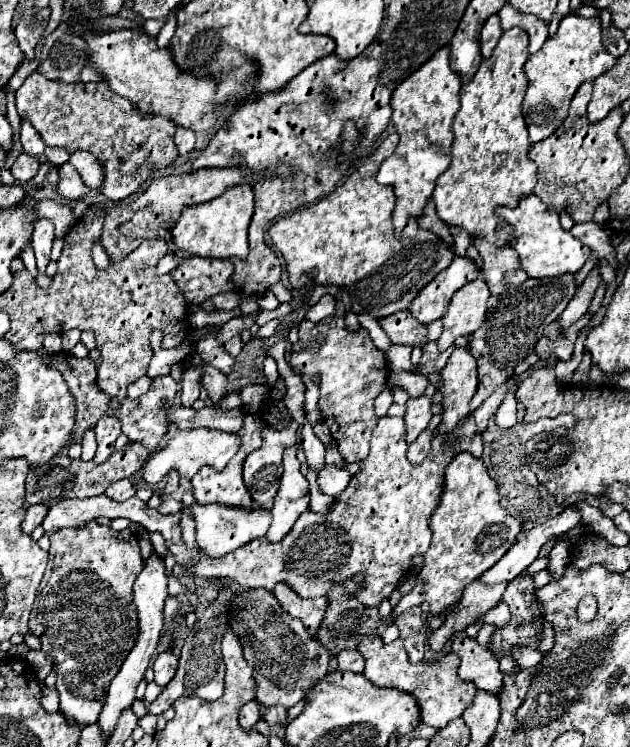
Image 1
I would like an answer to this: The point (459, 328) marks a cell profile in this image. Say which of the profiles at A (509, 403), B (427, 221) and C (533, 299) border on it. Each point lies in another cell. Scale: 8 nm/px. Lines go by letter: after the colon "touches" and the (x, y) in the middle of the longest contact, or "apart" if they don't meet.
A: apart
B: apart
C: touches (484, 319)

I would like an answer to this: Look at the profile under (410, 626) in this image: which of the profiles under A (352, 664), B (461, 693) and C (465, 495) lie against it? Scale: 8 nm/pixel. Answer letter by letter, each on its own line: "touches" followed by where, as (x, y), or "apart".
A: apart
B: touches (407, 654)
C: touches (410, 607)

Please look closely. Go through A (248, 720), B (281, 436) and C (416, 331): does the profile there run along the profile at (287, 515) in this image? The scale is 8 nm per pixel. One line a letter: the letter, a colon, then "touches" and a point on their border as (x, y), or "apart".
A: apart
B: touches (282, 470)
C: apart

